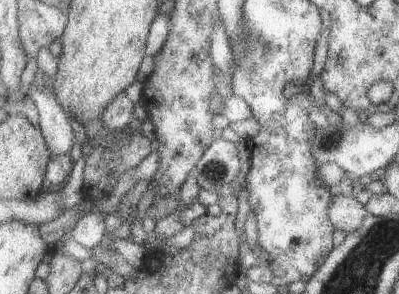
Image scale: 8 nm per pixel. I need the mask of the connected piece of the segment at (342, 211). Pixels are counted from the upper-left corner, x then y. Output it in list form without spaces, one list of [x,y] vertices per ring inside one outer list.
[[[338,189],[333,190],[328,216],[336,229],[352,234],[360,228],[368,215],[367,208],[359,203],[355,196],[344,196]]]

